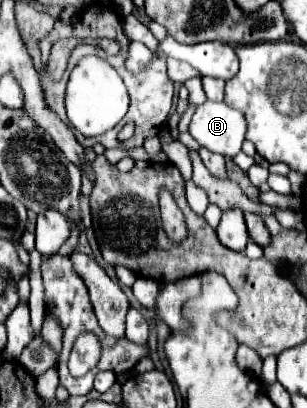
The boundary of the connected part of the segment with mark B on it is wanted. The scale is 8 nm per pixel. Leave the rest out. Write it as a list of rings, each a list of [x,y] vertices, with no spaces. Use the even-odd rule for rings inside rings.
[[[206,101],[196,107],[188,131],[200,147],[224,157],[234,157],[242,147],[246,121],[240,111],[226,103]]]

